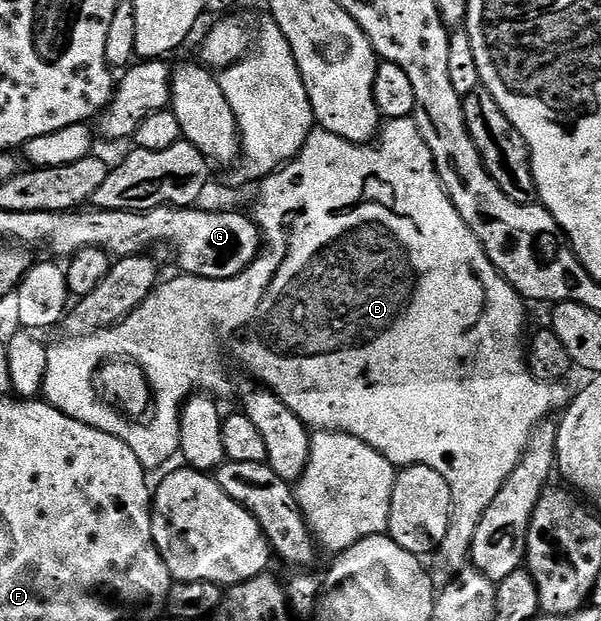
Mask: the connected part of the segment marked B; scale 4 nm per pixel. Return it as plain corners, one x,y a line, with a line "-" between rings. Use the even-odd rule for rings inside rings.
266,21
261,27
261,32
256,32
255,46
250,50
249,54
244,55
237,63
224,68
220,72
219,78
221,80
221,88
223,89
223,97
227,97
227,105
231,105
231,109
237,118
237,130
241,137
241,150
240,154
245,155
245,171
249,175
265,175
268,171
276,169
280,163
285,163
297,150
299,153
287,165
283,166
279,171
271,174
261,185
261,191
257,199
255,213
253,212
254,220
261,228
264,243
262,244
262,251
257,259
251,264
249,268
243,273
239,273
230,279
204,279
203,277
195,277
194,275
186,275
184,273
178,274
178,279
169,279
166,281
158,282
157,286
153,288
153,292
143,301
143,305
139,305
126,317
122,322
114,324
113,327
105,327
101,331
91,331
82,333
72,337
62,338
62,343
52,344
47,353
47,373
45,374
45,384
41,386
41,395
44,402
50,403
55,409
59,409
63,413
67,413
67,417
71,417
75,421
83,421
83,425
91,425
95,429
99,429
103,433
111,433
111,437
119,437
119,441
123,441
131,449
131,453
135,453
135,457
139,457
139,461
145,466
146,472
153,473
157,471
165,462
168,461
172,455
176,456
181,450
179,445
179,425
181,424
181,408
185,405
185,400
190,395
201,393
212,393
214,396
221,397
221,394
229,387
229,375
225,372
225,359
221,356
221,343
225,343
229,338
237,339
233,343
233,351
239,358
245,362
245,367
258,379
258,384
264,385
268,390
273,391
278,397
279,401
283,401
283,405
287,405
287,409
291,409
291,413
295,413
301,420
304,421
306,427
316,429
319,431
338,431
339,433
347,433
359,437
359,441
363,441
367,445
371,445
371,449
375,449
379,453
383,453
383,457
387,457
387,461
391,461
394,467
400,469
403,467
413,467
418,463
419,465
427,465
431,469
435,469
435,473
439,473
443,477
443,481
447,481
447,485
451,489
451,497
453,498
453,523
449,526
447,537
443,537
439,548
439,556
441,555
441,571
445,577
452,577
457,572
464,569
471,559
471,545
475,541
475,529
479,529
479,521
483,517
483,513
487,513
487,509
491,505
491,501
495,501
495,497
499,494
499,489
503,489
503,481
507,481
507,477
511,477
511,473
515,469
515,465
519,465
519,461
525,455
525,450
529,447
529,438
533,430
540,425
543,420
550,418
556,411
561,413
570,404
571,391
565,388
564,382
560,383
544,383
539,381
532,373
529,372
526,360
523,358
523,339
521,343
521,326
525,323
525,307
520,295
514,287
510,287
509,282
497,272
495,265
487,257
487,253
483,249
483,245
479,241
479,237
475,237
475,233
471,233
471,229
467,225
467,221
461,220
459,217
459,209
455,209
455,205
451,201
451,197
445,192
445,187
441,184
440,177
437,176
437,167
433,163
433,154
431,149
427,149
427,145
423,141
423,133
417,131
416,118
410,117
405,119
391,119
384,124
383,130
380,132
379,141
373,141
369,144
361,144
349,142
345,138
339,137
330,131
321,128
315,128
315,120
313,118
313,110
311,109
311,101
307,97
307,89
303,85
303,77
299,73
299,65
295,61
295,57
291,53
291,45
287,41
287,37
283,37
283,33
279,29
279,25
272,21
-
118,357
128,357
137,363
138,366
145,371
146,377
149,379
149,385
152,388
152,398
155,402
151,407
151,416
153,420
150,423
143,423
145,421
138,421
136,418
130,418
128,415
118,410
113,403
106,401
99,394
98,388
95,386
95,380
98,378
99,372
103,364
108,360
114,360

